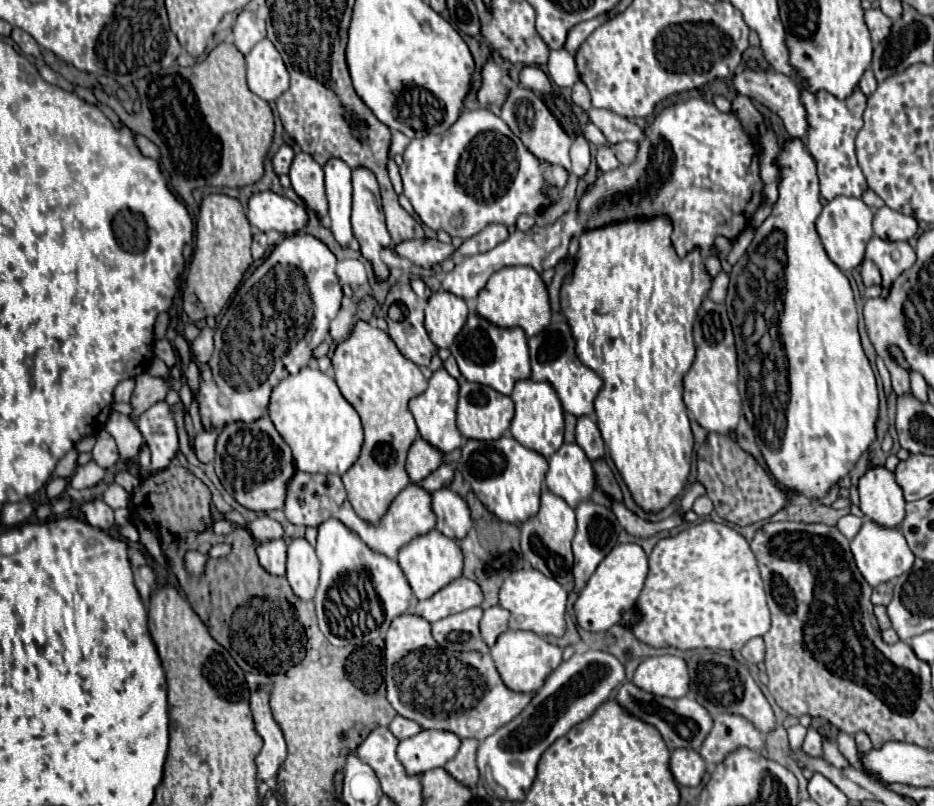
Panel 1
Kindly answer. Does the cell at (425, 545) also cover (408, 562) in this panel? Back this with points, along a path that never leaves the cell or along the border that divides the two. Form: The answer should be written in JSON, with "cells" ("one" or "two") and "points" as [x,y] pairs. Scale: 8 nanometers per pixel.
{"cells":"one","points":[[413,551]]}

